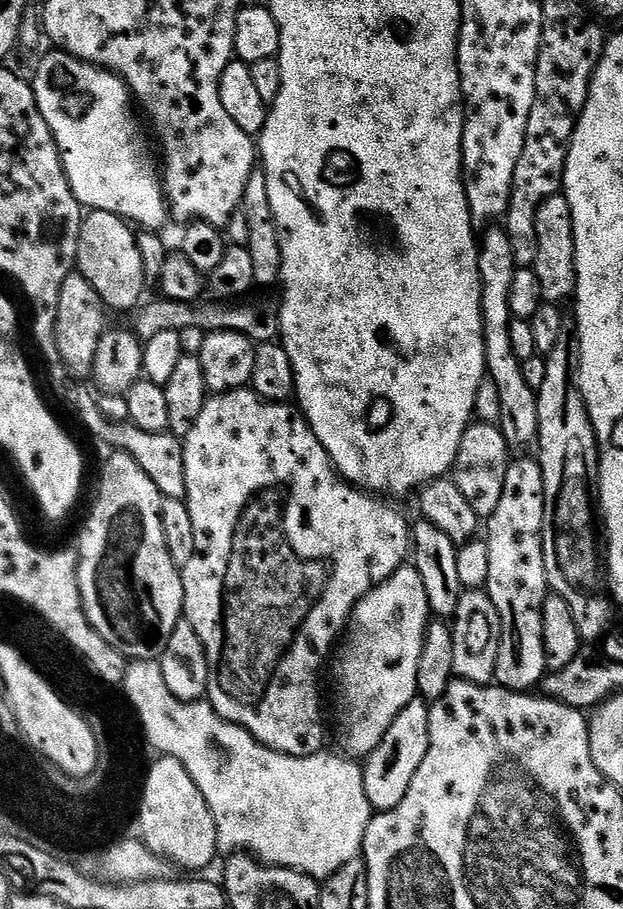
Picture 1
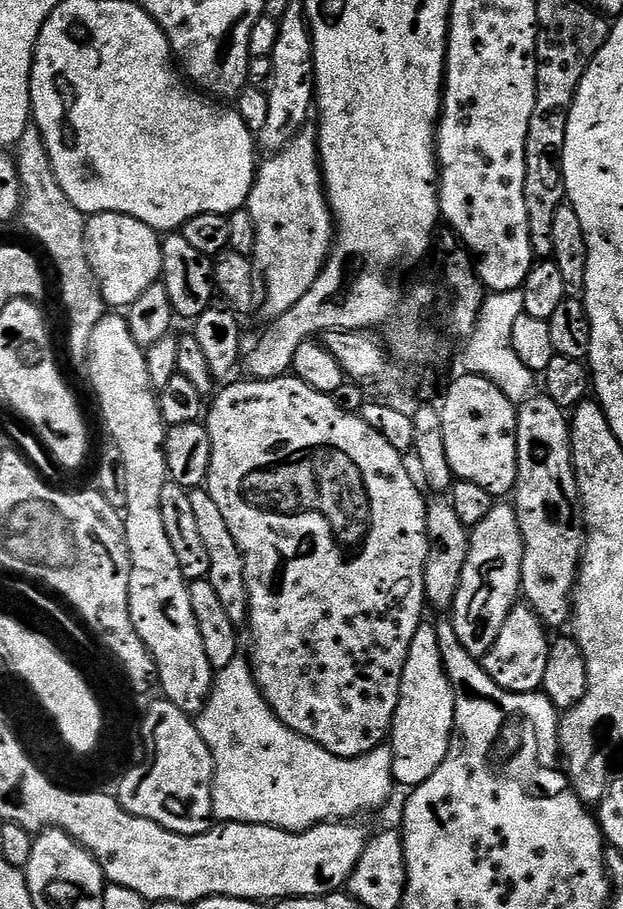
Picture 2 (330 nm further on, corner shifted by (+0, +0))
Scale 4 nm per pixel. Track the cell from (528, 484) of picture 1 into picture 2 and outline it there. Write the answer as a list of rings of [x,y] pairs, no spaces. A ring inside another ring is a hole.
[[[527,606],[513,607],[506,622],[502,622],[502,630],[498,630],[498,638],[494,638],[494,646],[482,658],[486,674],[502,690],[507,692],[535,692],[543,685],[546,674],[546,658],[550,636],[546,625],[531,608]]]

